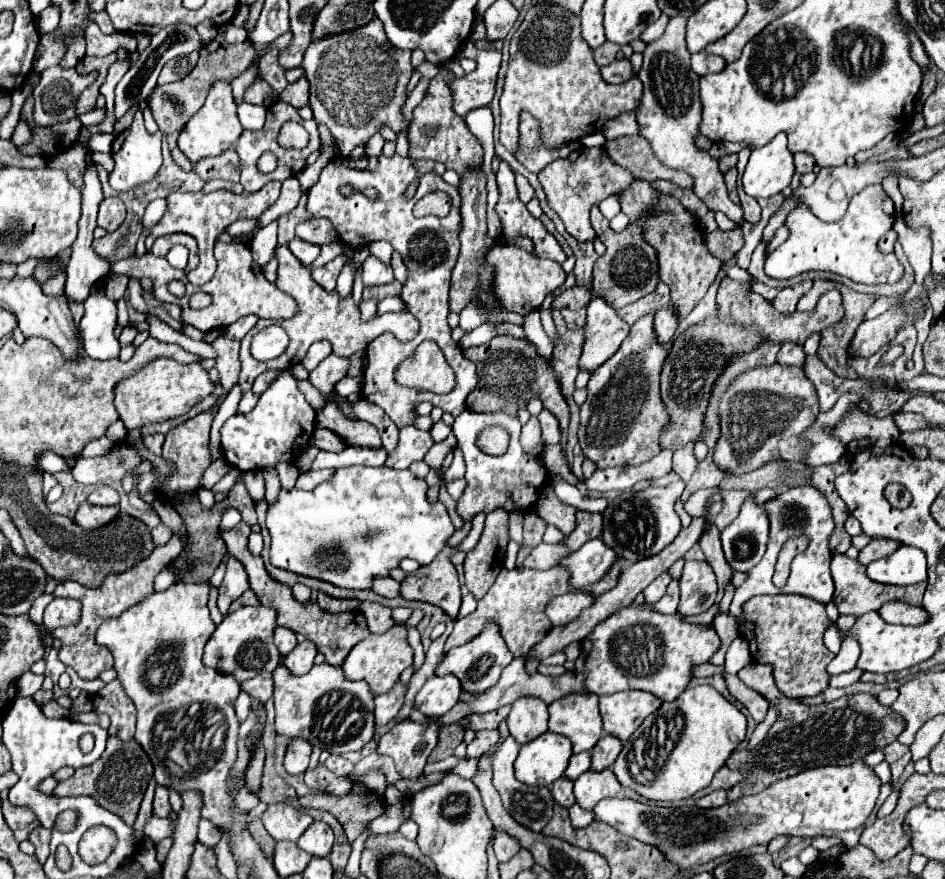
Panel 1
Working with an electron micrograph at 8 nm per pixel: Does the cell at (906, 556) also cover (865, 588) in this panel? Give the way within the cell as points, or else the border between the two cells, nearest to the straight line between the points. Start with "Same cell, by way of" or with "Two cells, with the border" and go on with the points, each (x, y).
Two cells, with the border (866, 566), (866, 572), (869, 576), (869, 579), (877, 581), (877, 583), (894, 586), (909, 586), (928, 580)

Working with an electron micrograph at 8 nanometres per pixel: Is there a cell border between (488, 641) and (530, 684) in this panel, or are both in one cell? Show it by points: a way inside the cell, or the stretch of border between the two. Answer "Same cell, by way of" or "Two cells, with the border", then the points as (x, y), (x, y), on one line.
Two cells, with the border (462, 691), (480, 693), (489, 689), (490, 686), (497, 684), (502, 672), (514, 657)

